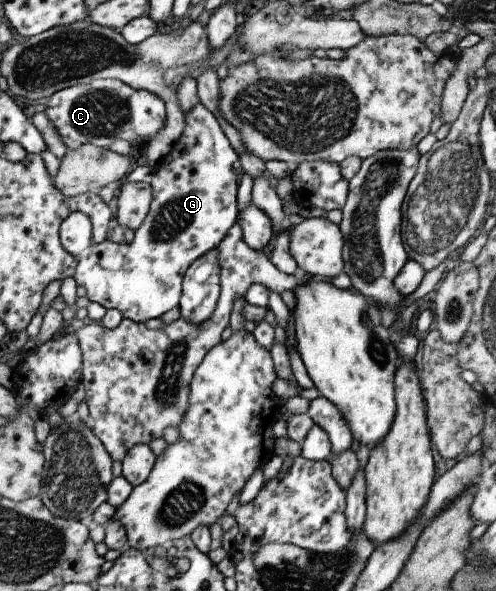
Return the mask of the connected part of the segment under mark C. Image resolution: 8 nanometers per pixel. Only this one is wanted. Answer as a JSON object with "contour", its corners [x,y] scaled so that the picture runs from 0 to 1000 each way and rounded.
{"contour":[[[236,134],[183,135],[123,151],[95,166],[91,198],[103,205],[115,232],[137,254],[183,244],[216,250],[232,235],[266,239],[276,232],[302,235],[329,218],[335,188],[329,171],[313,157],[264,151]]]}

